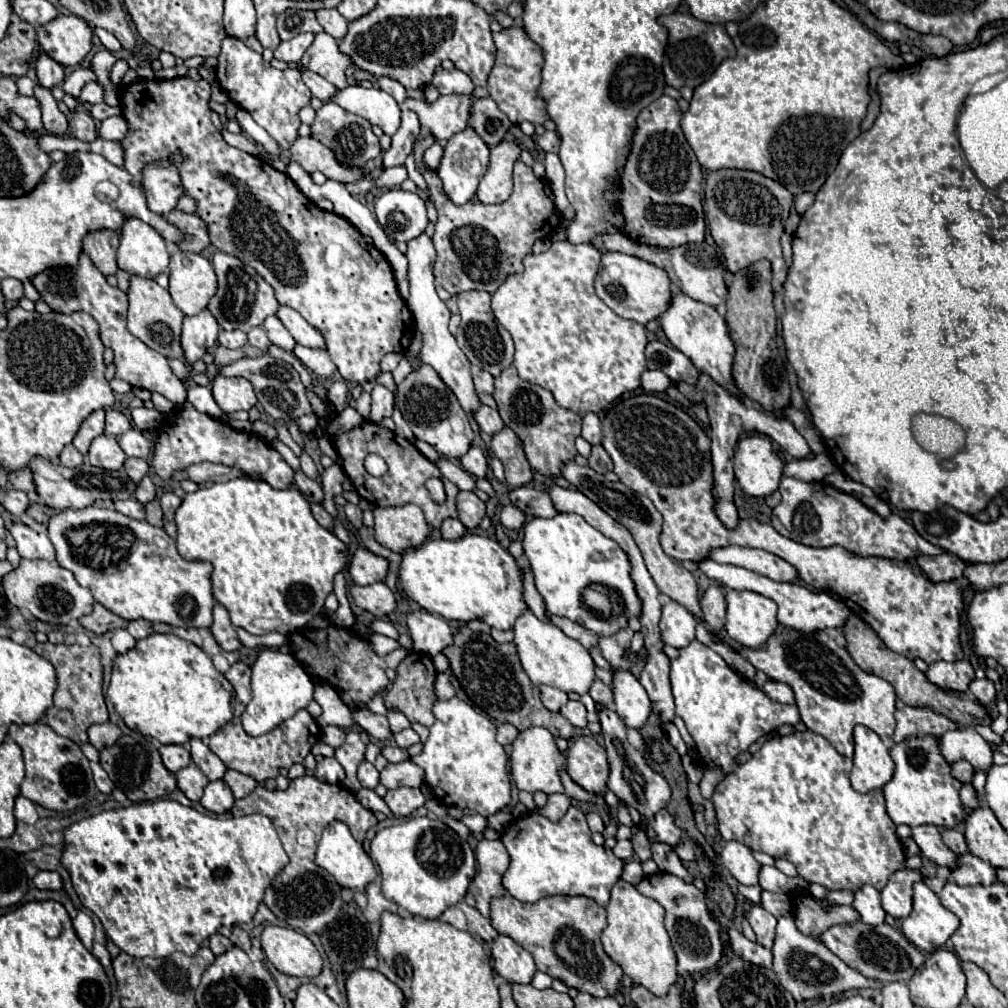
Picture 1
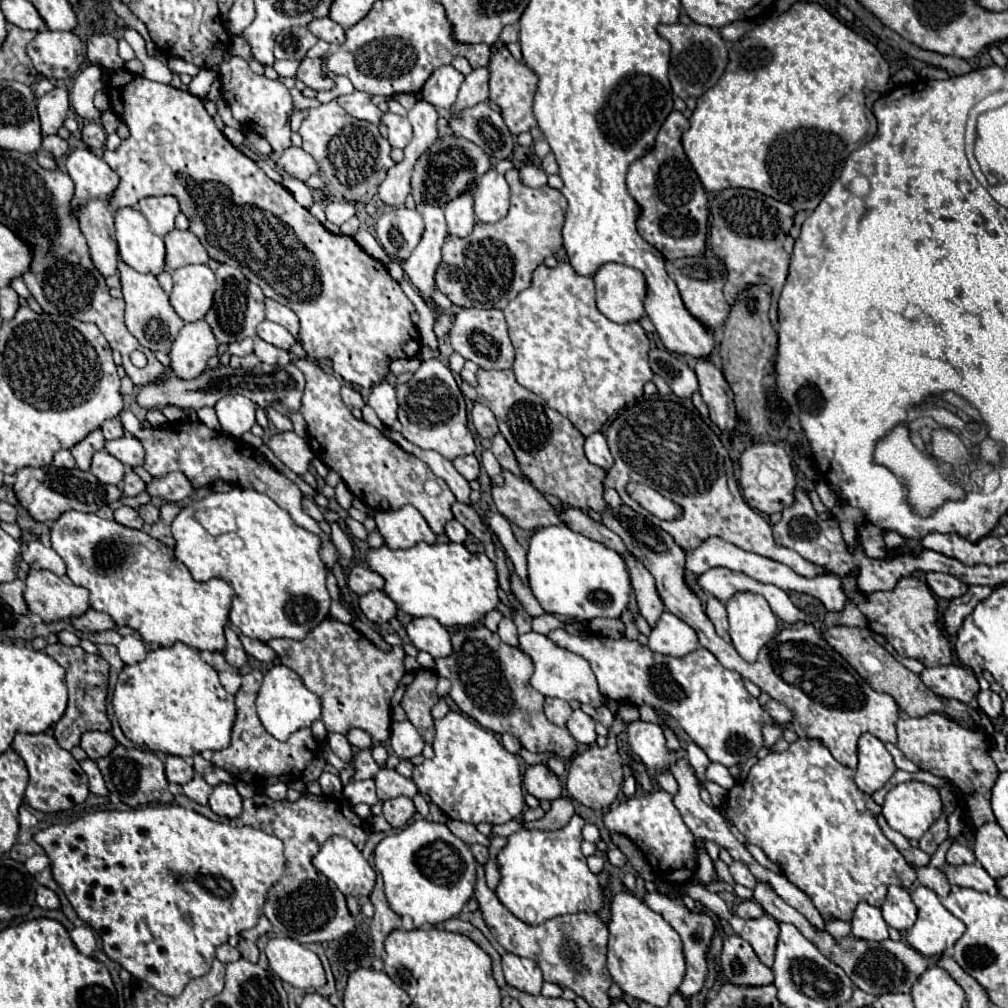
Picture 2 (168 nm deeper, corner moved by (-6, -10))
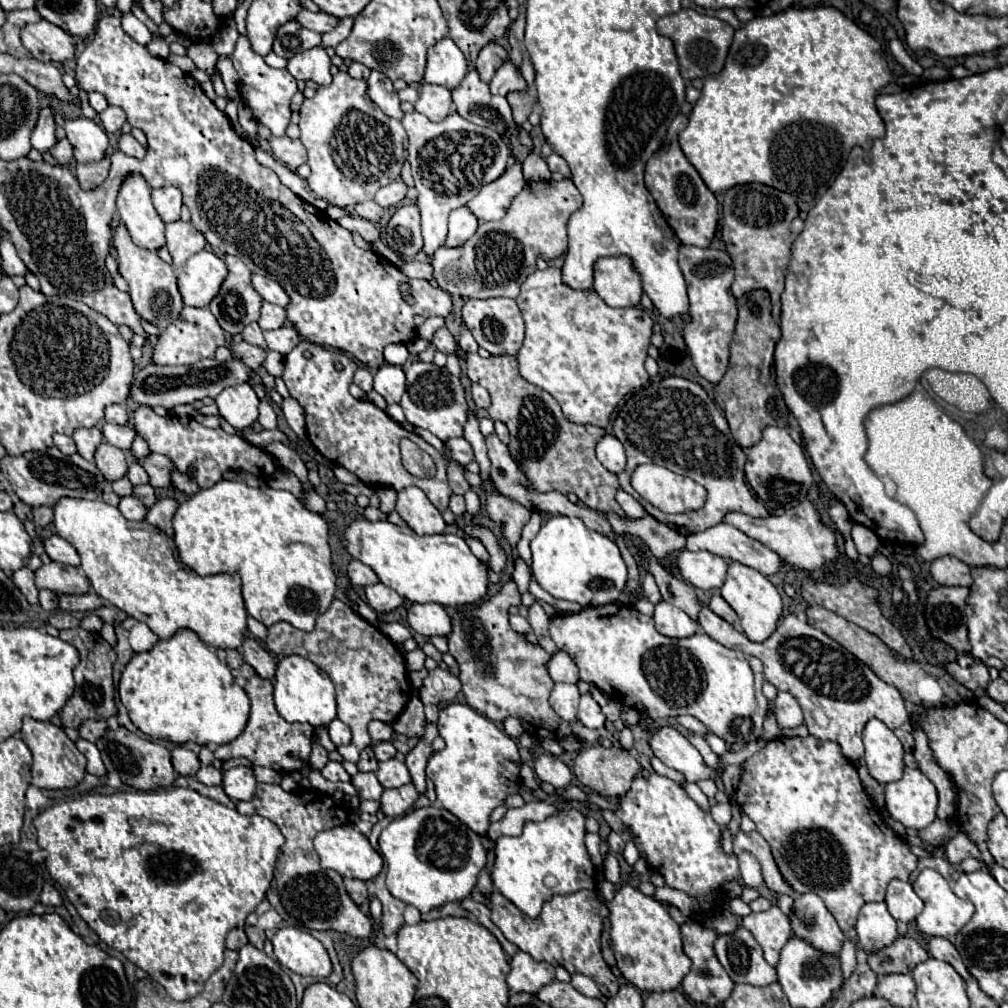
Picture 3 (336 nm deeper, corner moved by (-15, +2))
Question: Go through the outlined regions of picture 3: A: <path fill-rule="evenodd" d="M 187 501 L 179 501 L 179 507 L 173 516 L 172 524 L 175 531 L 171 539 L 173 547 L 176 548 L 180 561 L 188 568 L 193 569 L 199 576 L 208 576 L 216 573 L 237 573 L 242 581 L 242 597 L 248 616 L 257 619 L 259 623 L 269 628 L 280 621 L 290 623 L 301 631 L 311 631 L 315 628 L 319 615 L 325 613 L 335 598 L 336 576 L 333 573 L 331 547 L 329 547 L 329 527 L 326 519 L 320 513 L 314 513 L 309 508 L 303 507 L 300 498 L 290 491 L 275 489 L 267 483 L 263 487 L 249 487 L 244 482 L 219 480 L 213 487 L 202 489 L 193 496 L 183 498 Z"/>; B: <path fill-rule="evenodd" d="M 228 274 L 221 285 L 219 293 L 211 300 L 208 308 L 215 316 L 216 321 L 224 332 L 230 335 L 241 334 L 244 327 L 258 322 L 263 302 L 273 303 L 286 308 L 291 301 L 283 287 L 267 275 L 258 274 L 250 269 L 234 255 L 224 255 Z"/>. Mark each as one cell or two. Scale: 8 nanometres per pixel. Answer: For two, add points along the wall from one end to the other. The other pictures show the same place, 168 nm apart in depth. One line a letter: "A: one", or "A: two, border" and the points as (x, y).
A: one
B: two, border (254, 272), (251, 275), (251, 285), (264, 301)

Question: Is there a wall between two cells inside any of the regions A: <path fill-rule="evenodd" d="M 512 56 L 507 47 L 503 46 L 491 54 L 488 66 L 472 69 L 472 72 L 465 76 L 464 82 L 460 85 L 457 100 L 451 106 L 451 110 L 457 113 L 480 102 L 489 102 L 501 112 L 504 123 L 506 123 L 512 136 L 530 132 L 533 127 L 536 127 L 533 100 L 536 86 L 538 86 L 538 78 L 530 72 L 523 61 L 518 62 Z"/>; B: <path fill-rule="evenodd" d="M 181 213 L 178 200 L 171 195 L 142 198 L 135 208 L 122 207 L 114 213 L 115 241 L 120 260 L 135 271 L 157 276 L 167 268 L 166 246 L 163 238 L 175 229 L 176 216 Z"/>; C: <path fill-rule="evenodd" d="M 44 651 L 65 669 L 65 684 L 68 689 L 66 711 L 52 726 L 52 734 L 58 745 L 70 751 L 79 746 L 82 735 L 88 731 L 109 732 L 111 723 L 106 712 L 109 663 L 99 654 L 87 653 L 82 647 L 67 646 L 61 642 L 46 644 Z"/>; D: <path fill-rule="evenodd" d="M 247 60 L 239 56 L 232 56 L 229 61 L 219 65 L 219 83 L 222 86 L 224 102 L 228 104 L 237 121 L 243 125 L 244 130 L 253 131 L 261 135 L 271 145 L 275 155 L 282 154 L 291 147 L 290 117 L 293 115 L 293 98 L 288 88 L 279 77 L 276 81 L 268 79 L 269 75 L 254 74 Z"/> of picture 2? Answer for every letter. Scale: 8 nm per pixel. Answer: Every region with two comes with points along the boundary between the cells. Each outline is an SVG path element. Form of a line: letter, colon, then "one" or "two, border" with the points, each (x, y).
A: two, border (488, 66), (488, 84), (489, 101)
B: two, border (136, 206), (147, 221), (148, 226), (162, 238)
C: one
D: one

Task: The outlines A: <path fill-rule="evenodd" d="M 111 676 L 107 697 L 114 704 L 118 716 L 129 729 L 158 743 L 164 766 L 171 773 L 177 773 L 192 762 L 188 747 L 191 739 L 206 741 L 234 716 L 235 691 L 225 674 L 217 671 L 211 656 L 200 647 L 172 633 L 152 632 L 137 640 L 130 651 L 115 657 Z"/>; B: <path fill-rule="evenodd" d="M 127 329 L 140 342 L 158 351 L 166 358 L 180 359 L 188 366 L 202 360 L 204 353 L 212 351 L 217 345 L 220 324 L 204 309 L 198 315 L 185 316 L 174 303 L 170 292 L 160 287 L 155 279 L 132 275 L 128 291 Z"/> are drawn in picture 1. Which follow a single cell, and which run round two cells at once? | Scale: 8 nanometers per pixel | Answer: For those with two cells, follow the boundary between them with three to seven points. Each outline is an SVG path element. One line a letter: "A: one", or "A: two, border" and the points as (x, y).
A: two, border (158, 745), (161, 743), (187, 745)
B: two, border (185, 316), (182, 319), (180, 333), (180, 344), (184, 360)

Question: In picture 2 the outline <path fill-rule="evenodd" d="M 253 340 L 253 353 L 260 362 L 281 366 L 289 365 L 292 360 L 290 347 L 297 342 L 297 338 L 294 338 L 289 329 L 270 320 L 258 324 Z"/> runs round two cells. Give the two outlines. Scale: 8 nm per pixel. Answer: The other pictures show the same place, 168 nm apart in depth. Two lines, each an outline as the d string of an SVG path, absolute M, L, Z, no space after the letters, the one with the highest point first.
M265 320L258 324L256 337L285 351L289 351L293 343L297 342L297 338L294 338L289 329L270 320Z
M257 337L253 338L253 340L253 353L260 359L260 362L281 366L289 365L291 362L292 357L290 356L289 351L285 351L284 349L280 349L280 347L266 343L266 341Z

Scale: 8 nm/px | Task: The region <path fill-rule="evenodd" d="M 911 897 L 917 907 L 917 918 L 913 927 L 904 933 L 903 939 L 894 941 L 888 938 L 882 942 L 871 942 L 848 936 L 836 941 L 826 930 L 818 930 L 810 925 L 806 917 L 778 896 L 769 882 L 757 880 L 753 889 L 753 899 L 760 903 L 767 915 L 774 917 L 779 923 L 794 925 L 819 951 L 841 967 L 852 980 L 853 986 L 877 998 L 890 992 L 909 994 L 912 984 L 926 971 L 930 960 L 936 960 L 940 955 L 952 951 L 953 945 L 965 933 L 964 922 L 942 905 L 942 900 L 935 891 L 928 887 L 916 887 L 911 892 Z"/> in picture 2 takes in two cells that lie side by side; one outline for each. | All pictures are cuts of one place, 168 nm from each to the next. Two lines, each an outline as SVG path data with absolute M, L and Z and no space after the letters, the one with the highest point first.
M757 880L753 889L753 899L760 903L766 914L774 917L775 921L794 925L808 941L812 941L818 947L819 951L822 951L826 957L832 959L836 965L841 967L852 980L853 986L870 993L870 995L875 995L877 998L890 992L909 994L912 984L926 971L931 963L930 959L925 958L919 951L913 949L905 939L894 941L888 938L882 942L871 942L848 936L841 941L836 941L826 930L818 930L810 925L806 917L803 917L797 909L788 905L782 897L778 896L769 882Z
M916 887L911 892L914 905L917 907L917 918L911 929L903 935L903 939L911 945L913 949L919 951L922 956L930 960L936 960L940 955L952 951L953 945L965 933L964 922L952 915L944 905L942 900L932 889L928 887Z

